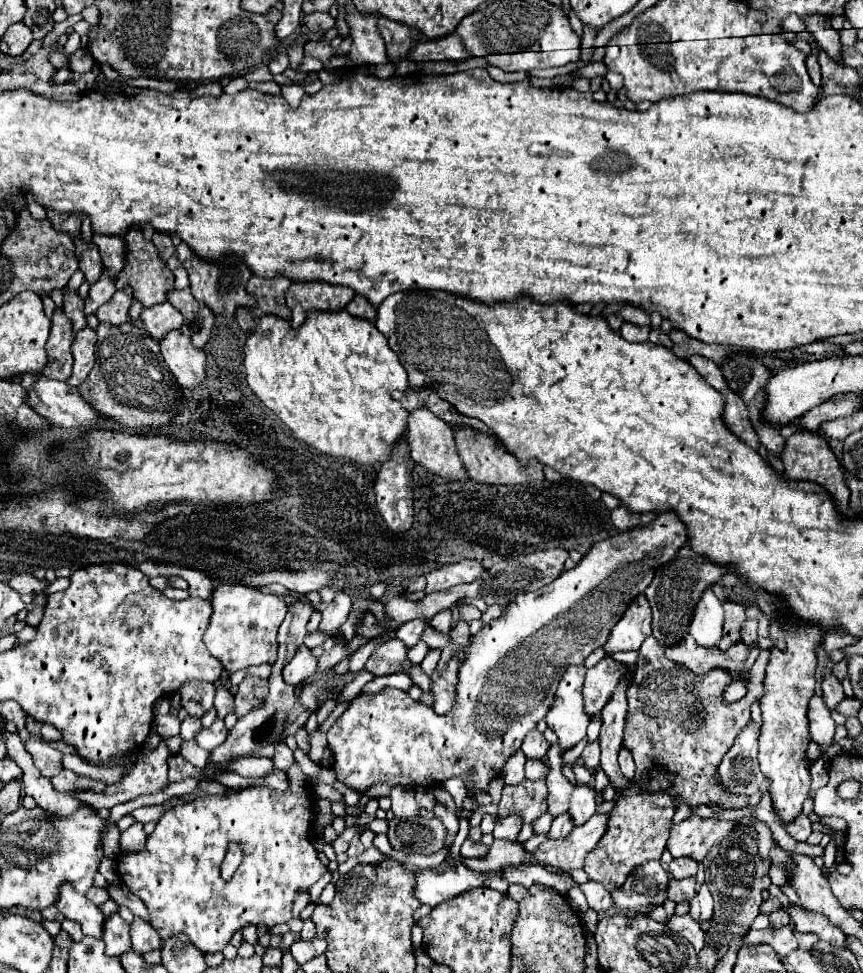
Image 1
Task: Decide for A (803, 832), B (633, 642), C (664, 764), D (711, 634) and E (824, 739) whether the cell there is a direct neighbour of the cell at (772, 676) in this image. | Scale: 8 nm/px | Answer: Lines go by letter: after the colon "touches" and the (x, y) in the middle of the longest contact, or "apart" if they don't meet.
A: touches (793, 820)
B: apart
C: touches (764, 676)
D: apart
E: touches (807, 716)

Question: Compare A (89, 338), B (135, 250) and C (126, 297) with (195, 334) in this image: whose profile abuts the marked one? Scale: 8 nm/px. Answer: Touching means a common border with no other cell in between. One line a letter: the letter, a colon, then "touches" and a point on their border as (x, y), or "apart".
A: apart
B: touches (167, 294)
C: apart

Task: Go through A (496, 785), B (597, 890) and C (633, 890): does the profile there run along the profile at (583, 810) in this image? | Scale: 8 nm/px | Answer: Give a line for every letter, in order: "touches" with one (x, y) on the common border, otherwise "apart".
A: apart
B: apart
C: apart

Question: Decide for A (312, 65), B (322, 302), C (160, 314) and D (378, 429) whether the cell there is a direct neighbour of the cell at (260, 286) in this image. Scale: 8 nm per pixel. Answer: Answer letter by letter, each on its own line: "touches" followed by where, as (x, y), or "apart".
A: apart
B: touches (287, 303)
C: apart
D: touches (272, 315)

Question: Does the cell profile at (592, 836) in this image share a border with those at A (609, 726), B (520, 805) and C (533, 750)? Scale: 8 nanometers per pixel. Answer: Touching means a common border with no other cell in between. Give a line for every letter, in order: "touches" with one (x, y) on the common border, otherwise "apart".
A: apart
B: apart
C: apart

